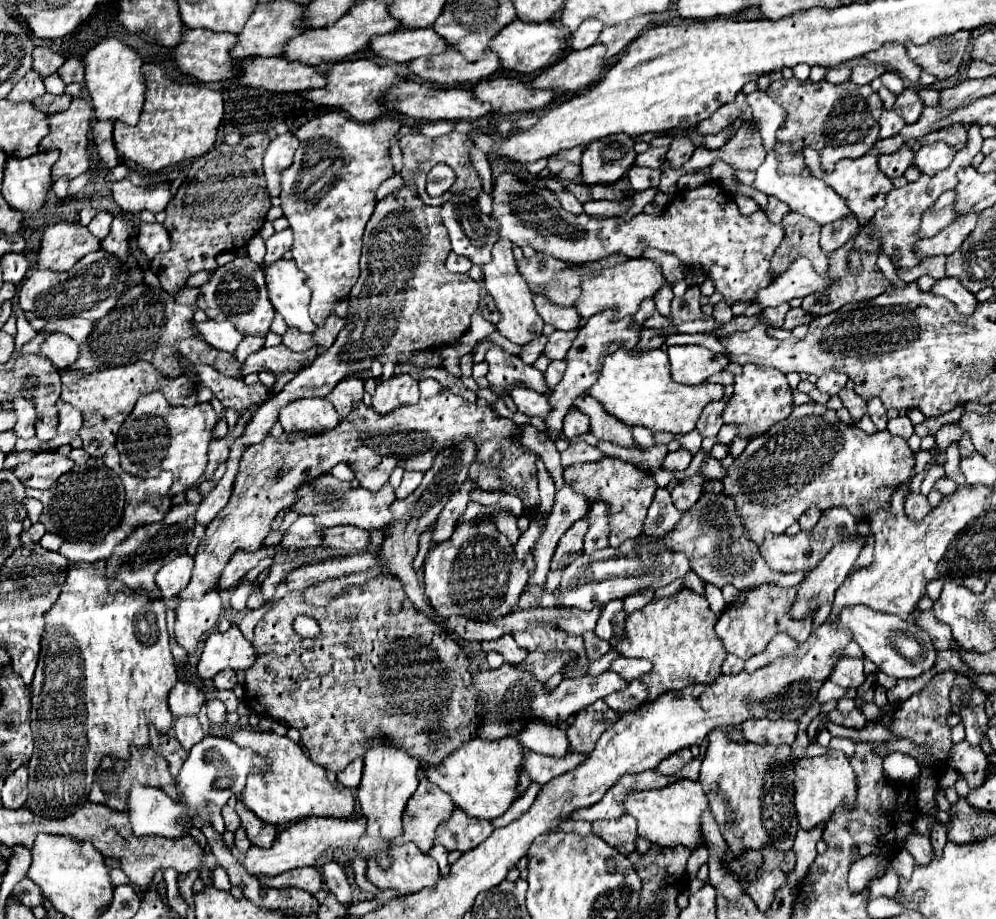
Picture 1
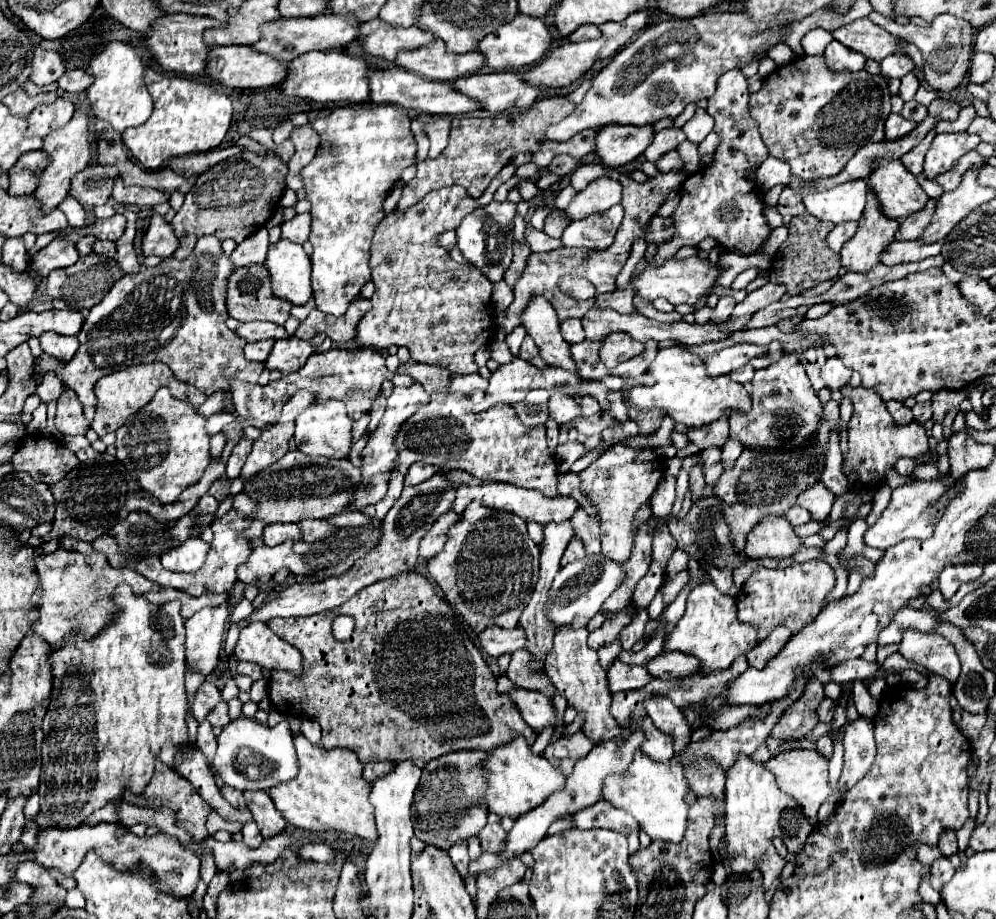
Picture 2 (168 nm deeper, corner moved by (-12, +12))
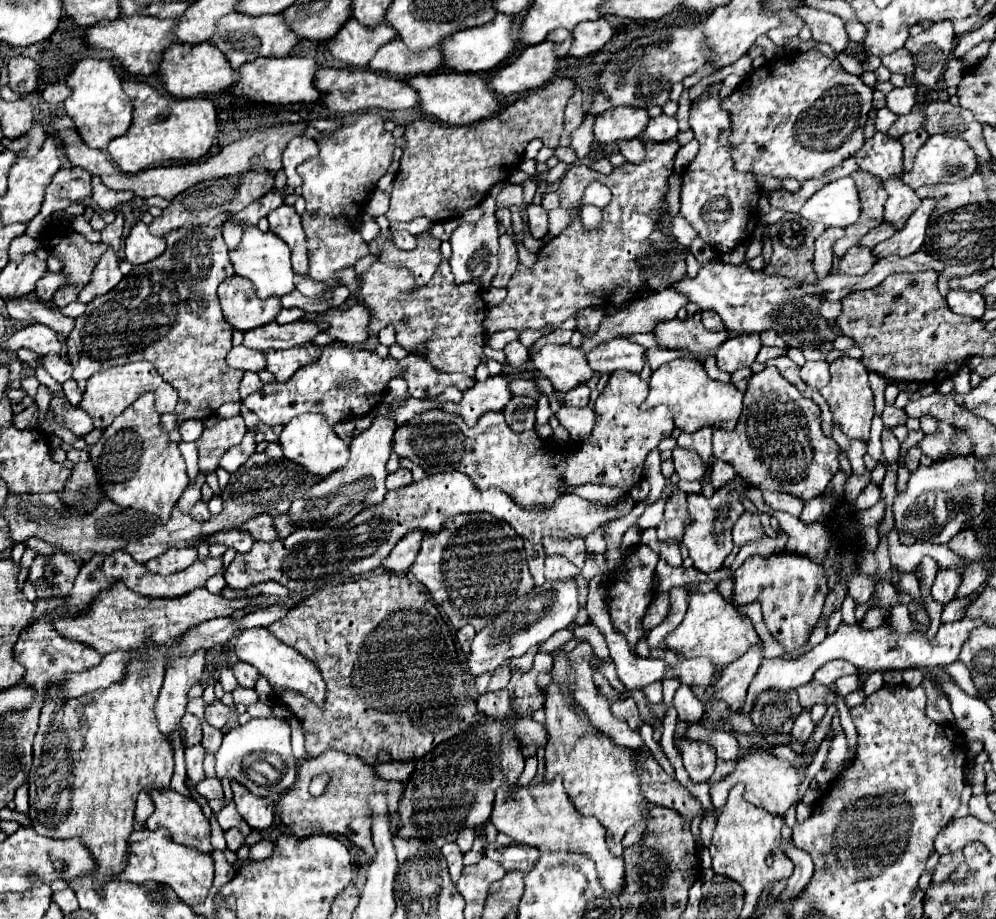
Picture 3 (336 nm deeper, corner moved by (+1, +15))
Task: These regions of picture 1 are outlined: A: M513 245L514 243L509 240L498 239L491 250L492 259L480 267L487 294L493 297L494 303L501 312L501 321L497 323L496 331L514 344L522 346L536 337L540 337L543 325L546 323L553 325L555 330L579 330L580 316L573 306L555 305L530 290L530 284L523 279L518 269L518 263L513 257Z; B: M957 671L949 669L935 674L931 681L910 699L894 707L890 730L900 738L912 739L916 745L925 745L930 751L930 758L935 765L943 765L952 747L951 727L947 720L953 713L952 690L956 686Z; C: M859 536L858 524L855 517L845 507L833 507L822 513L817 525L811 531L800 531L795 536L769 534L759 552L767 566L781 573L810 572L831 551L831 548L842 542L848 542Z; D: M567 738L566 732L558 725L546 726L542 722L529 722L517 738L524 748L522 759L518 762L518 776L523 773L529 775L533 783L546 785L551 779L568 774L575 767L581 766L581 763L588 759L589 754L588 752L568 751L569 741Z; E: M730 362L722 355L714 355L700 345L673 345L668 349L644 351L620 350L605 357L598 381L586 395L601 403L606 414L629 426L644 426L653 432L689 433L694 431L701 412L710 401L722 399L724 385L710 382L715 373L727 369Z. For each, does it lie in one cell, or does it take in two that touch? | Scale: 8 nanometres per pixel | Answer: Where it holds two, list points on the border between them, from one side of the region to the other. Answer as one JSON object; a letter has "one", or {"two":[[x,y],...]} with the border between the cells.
{"A":{"two":[[532,292],[532,303],[536,313],[544,323]]},"B":"one","C":"one","D":{"two":[[524,749],[527,748],[550,756],[560,756],[568,751]]},"E":{"two":[[666,351],[665,353],[669,361],[669,374],[676,382],[697,384],[708,381]]}}

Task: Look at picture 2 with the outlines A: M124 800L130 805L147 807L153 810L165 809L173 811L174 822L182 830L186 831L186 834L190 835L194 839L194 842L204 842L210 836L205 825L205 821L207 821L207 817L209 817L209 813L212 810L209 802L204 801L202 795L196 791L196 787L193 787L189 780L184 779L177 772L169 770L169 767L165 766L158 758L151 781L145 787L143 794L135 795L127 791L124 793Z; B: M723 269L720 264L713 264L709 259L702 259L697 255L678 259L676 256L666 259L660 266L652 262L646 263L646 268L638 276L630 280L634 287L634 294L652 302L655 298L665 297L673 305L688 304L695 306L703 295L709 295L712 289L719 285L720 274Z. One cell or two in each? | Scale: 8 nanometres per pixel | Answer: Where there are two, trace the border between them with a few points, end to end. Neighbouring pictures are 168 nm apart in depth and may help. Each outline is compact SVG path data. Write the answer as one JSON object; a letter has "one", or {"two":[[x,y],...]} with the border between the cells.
{"A":"one","B":"one"}

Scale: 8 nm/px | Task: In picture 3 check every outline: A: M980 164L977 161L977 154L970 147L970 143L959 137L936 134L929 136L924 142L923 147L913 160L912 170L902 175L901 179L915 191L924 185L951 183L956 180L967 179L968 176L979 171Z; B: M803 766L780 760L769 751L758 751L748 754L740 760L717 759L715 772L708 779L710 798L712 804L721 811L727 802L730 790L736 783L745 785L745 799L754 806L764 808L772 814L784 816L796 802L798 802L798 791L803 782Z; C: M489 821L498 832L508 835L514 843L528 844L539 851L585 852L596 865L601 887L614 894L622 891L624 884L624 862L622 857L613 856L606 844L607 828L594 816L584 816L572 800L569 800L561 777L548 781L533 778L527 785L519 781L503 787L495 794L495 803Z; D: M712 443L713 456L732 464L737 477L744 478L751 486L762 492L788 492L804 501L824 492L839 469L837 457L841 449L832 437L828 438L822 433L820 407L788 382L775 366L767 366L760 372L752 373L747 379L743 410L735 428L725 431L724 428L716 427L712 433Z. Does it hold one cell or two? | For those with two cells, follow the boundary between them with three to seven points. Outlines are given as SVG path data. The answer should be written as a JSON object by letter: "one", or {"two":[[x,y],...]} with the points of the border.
{"A":"one","B":{"two":[[737,760],[735,768],[731,772],[710,786]]},"C":"one","D":"one"}

